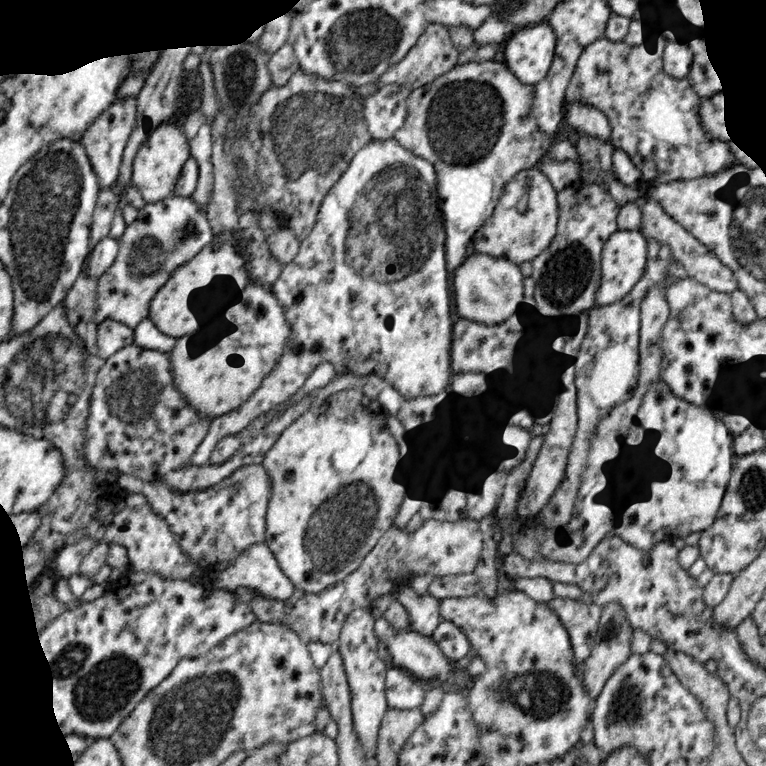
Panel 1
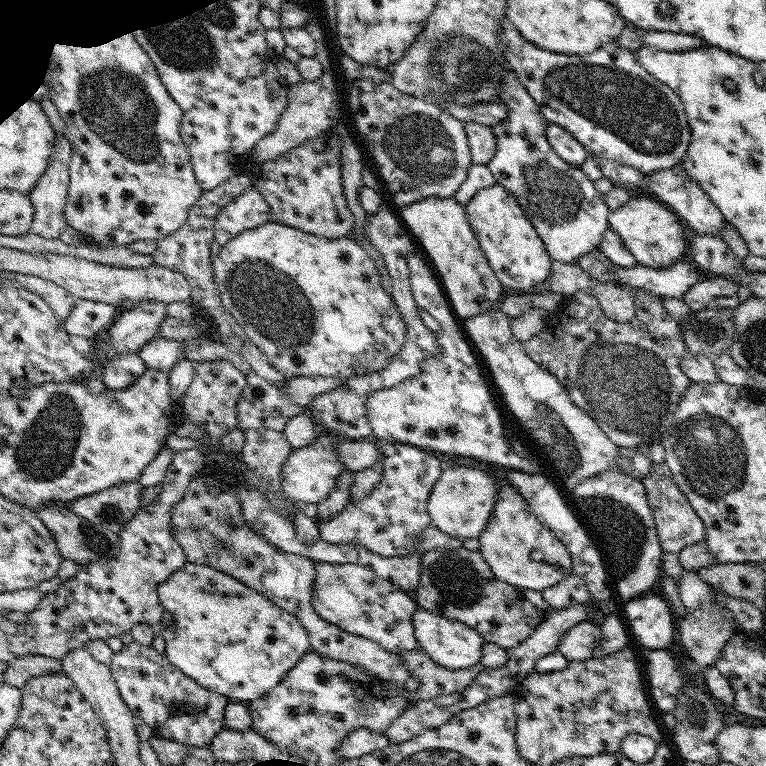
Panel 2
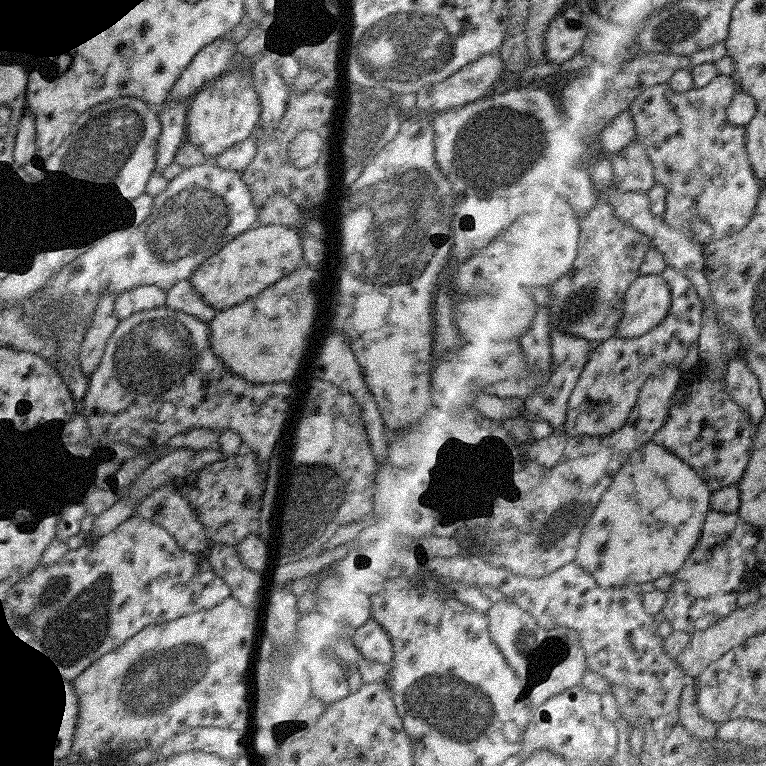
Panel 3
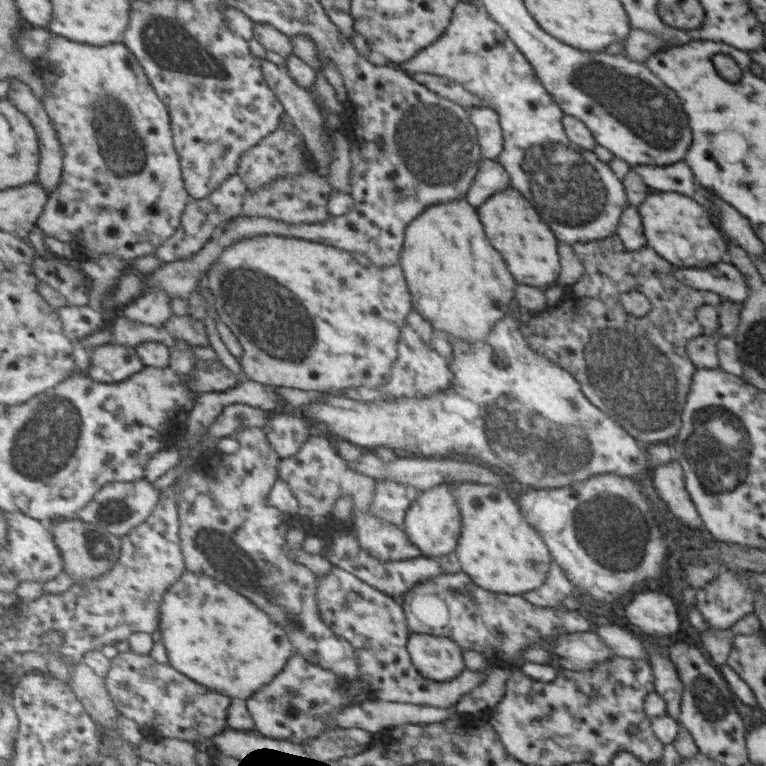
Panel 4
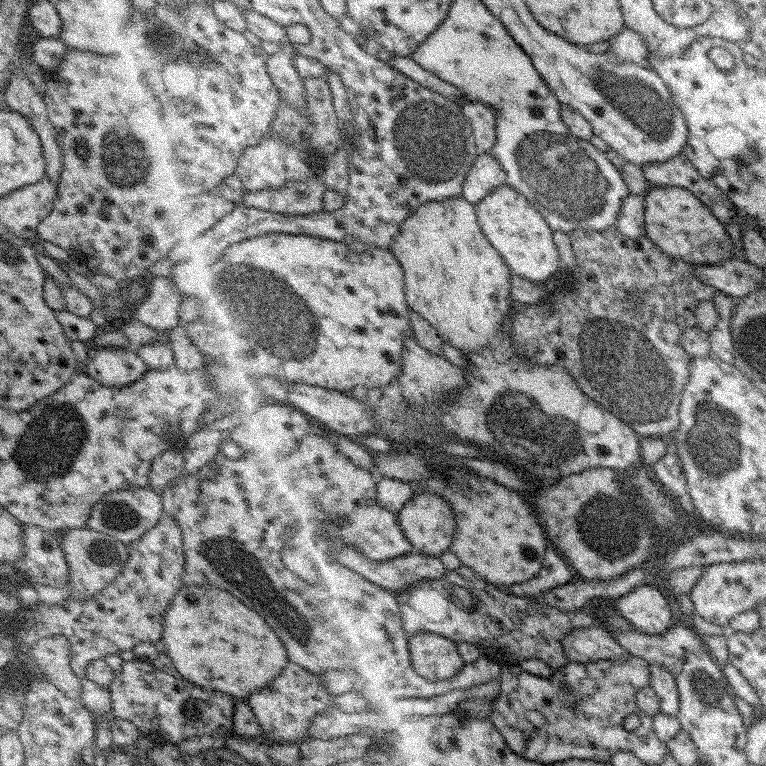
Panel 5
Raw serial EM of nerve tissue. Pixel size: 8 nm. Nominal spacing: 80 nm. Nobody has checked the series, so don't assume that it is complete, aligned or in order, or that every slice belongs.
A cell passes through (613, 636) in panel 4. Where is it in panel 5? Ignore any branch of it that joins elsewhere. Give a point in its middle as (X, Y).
(706, 711)

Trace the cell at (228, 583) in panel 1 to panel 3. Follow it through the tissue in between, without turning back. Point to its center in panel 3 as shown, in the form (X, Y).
(254, 551)

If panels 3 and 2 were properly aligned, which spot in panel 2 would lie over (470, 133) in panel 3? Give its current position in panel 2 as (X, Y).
(616, 512)

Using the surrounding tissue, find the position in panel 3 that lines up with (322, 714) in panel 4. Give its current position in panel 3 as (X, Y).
(716, 414)

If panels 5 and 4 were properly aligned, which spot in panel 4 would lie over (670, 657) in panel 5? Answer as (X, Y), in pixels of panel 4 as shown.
(672, 663)

